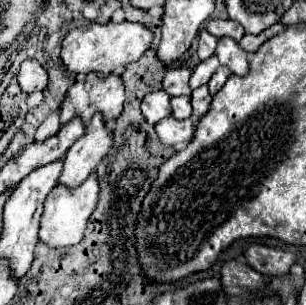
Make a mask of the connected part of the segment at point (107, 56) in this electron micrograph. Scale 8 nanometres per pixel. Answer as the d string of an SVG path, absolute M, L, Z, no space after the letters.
M122 21L122 23L94 23L84 29L72 29L62 43L62 61L64 65L74 71L74 73L92 73L96 71L98 75L110 75L114 71L120 71L128 63L140 59L144 51L152 43L152 31L142 25L142 23L132 23L132 21Z

